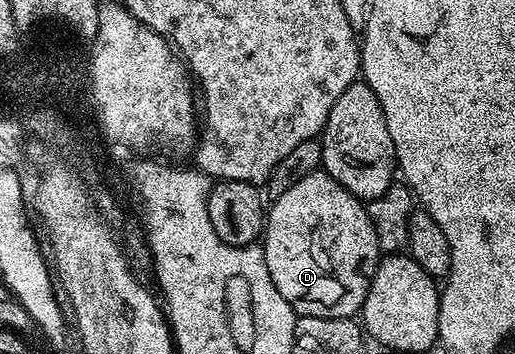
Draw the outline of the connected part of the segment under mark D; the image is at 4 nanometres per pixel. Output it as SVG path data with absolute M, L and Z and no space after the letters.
M318 171L291 183L283 195L272 198L264 218L263 248L271 283L302 317L348 317L360 314L382 252L366 202L347 191L329 173Z

